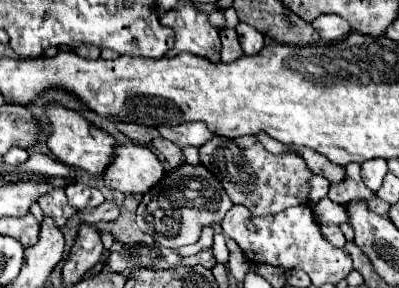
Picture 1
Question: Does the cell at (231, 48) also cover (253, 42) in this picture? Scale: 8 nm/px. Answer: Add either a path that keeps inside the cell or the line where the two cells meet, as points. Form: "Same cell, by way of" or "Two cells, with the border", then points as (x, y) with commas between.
Two cells, with the border (235, 29), (235, 31), (238, 33), (240, 44), (245, 55)

